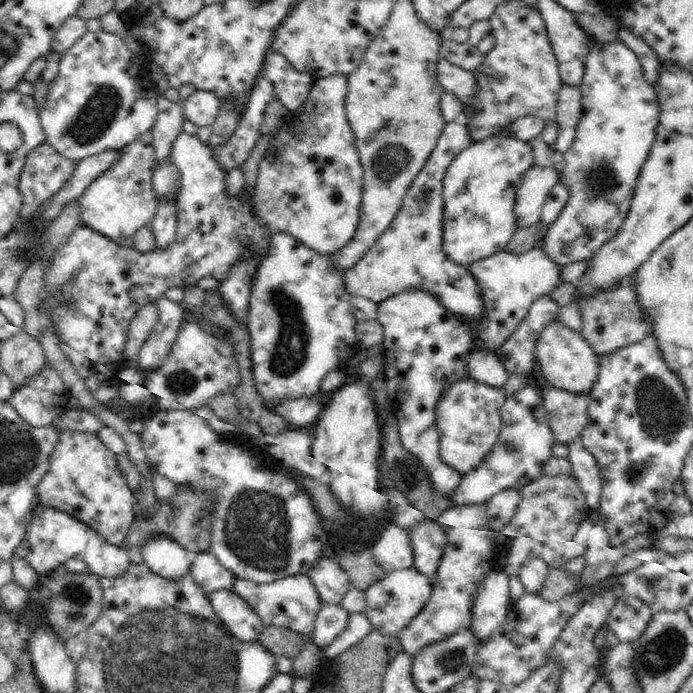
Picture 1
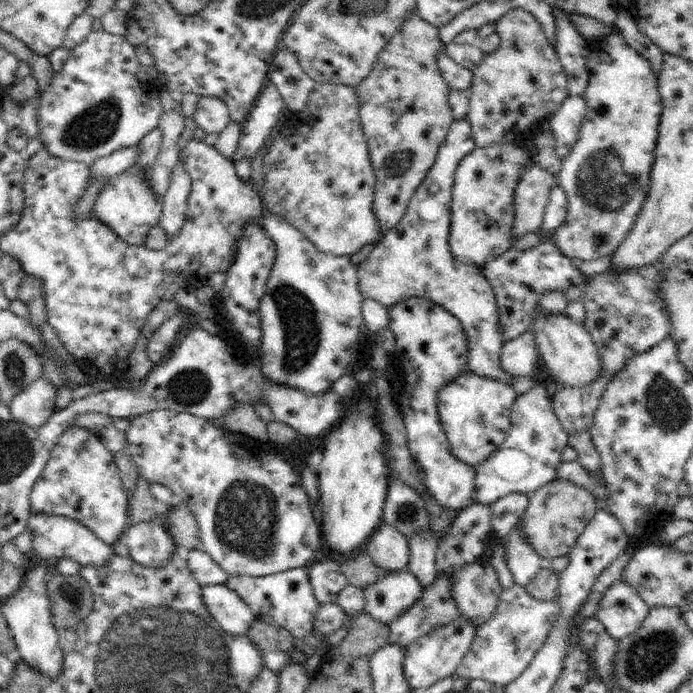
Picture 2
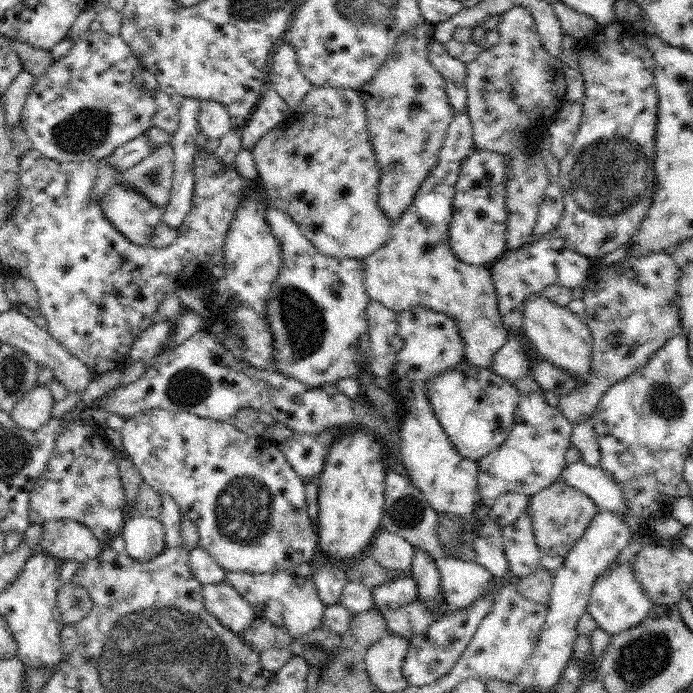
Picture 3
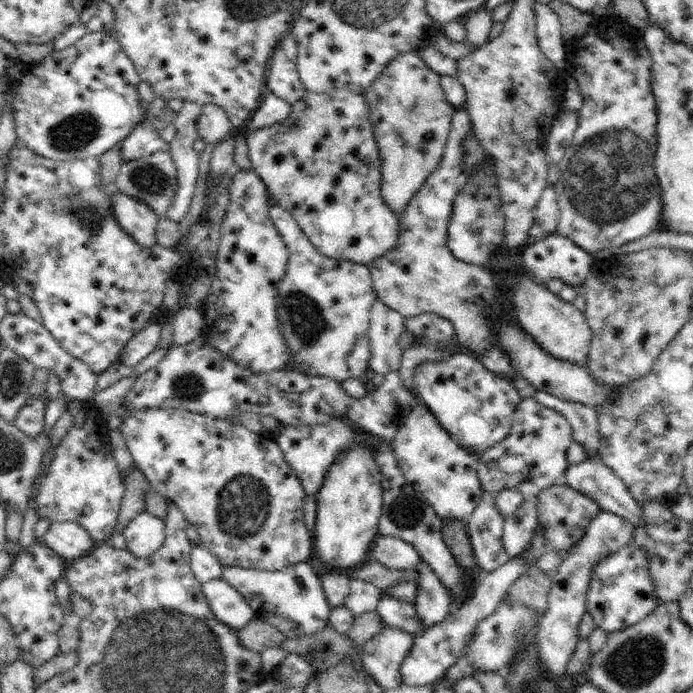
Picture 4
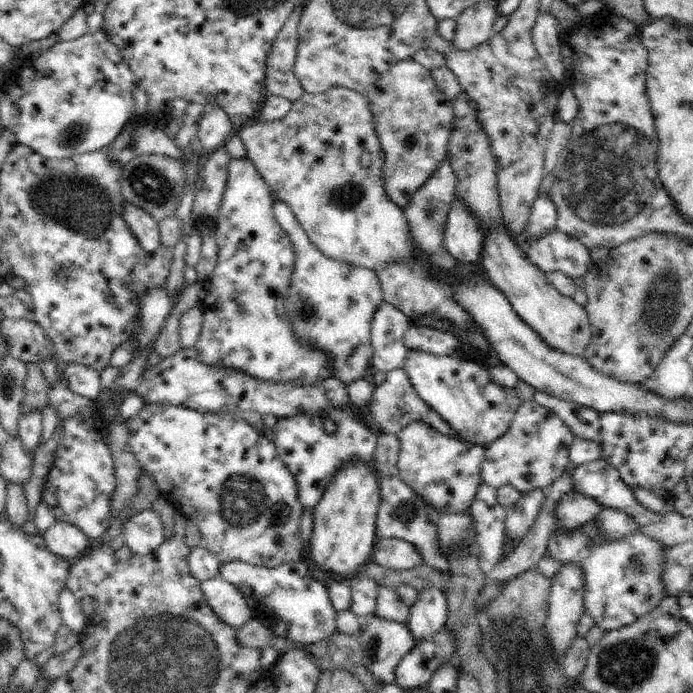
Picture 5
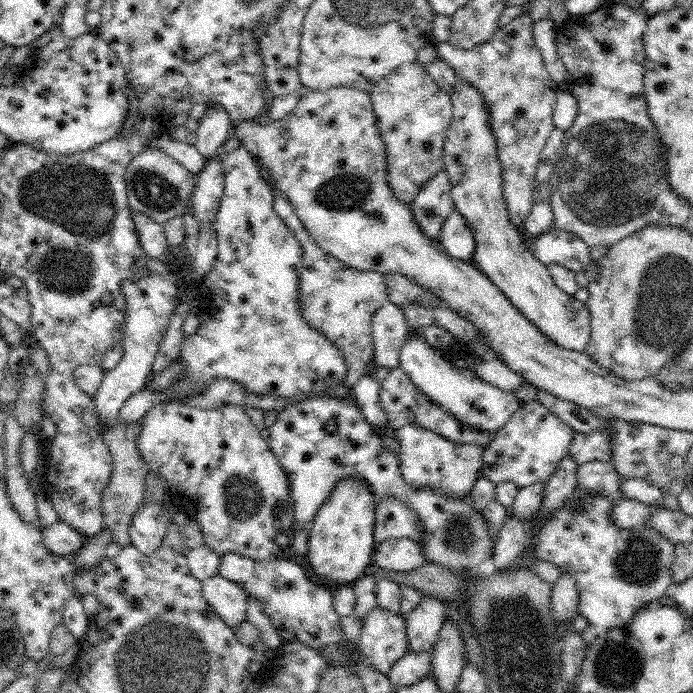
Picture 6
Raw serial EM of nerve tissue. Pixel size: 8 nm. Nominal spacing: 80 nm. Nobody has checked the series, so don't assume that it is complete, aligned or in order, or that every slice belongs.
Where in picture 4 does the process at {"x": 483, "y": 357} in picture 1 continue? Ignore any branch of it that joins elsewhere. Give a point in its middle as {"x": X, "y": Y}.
{"x": 421, "y": 277}

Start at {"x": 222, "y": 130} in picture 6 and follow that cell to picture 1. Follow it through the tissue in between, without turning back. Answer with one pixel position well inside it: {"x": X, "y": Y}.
{"x": 202, "y": 108}

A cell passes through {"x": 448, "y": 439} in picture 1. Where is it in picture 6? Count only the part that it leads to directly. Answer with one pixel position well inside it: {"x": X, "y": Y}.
{"x": 462, "y": 394}

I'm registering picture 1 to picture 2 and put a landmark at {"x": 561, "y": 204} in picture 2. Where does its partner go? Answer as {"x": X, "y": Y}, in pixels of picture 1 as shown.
{"x": 553, "y": 201}

